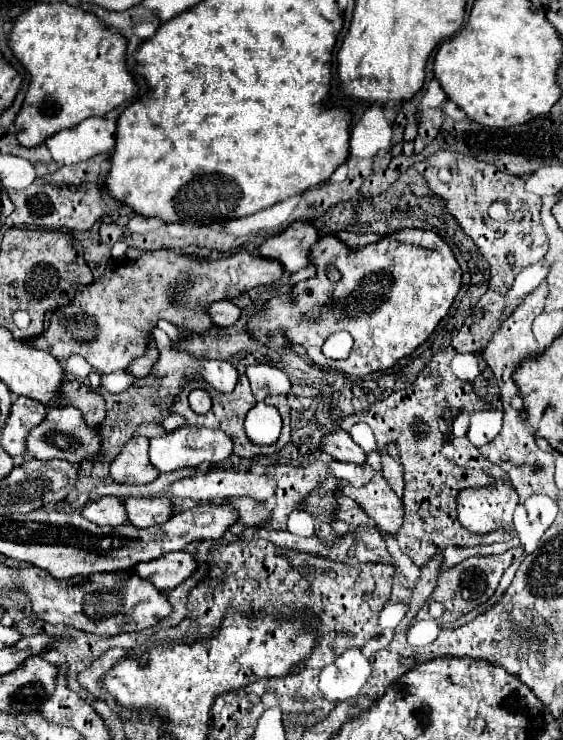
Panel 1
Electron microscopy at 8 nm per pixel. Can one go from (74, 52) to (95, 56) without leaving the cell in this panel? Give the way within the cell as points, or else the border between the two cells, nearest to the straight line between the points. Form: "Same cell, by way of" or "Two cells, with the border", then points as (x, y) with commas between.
Same cell, by way of (87, 47)

